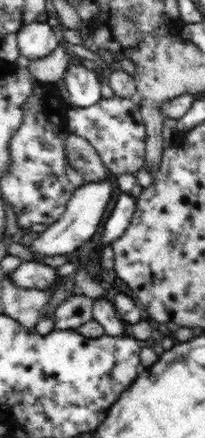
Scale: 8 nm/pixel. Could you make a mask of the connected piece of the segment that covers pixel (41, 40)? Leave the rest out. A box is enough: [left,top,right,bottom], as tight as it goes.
[17,21,59,61]

